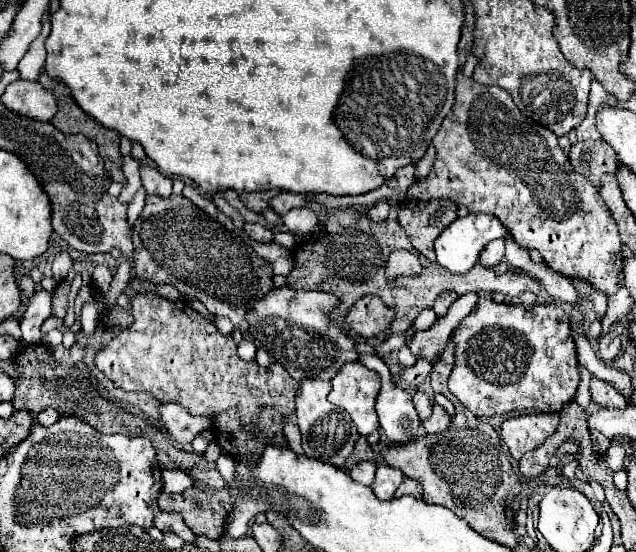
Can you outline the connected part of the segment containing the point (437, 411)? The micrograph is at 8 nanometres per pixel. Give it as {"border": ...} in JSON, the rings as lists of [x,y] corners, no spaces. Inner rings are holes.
{"border":[[[434,404],[432,416],[430,416],[428,420],[424,420],[422,426],[424,426],[424,430],[426,430],[428,434],[440,434],[440,432],[444,432],[444,430],[450,426],[450,420],[452,420],[452,418],[448,416],[448,412],[446,412],[442,406]]]}

